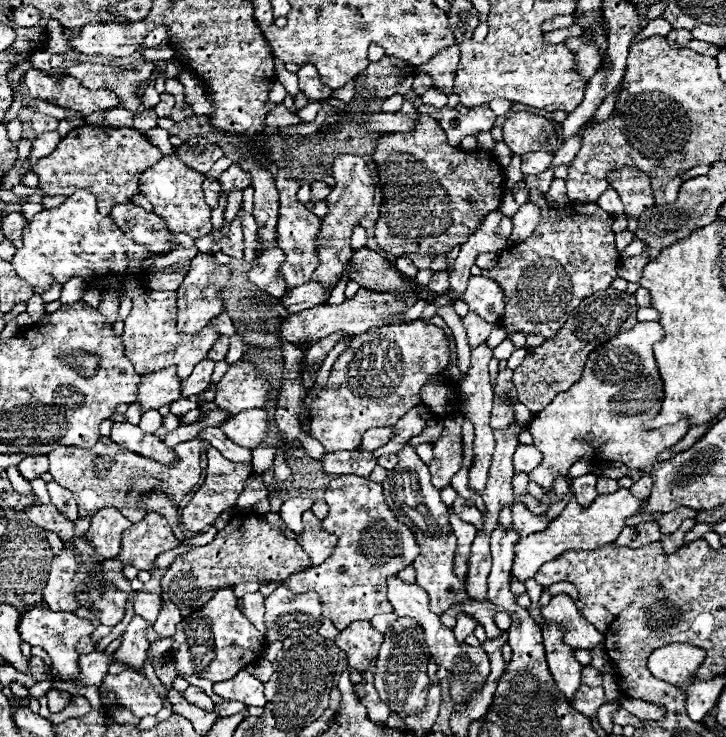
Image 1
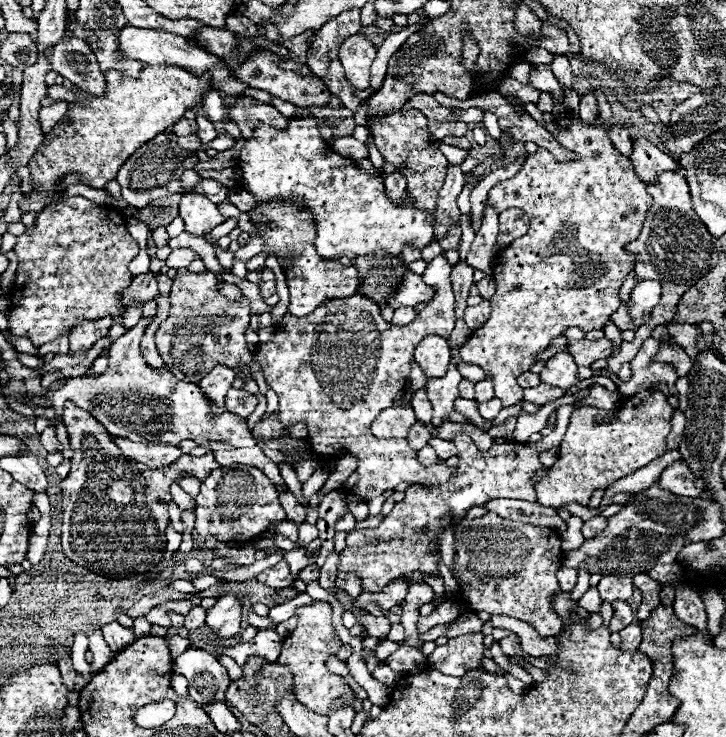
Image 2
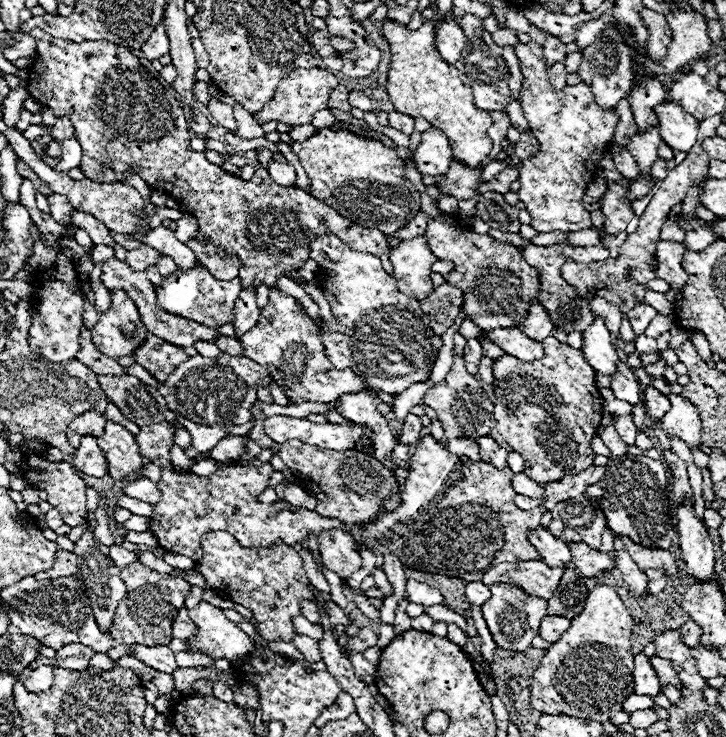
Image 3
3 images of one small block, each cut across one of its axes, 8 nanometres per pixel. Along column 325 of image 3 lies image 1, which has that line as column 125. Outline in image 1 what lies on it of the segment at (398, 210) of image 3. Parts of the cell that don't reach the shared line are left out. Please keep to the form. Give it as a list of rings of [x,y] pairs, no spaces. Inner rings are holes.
[[[80,126],[68,132],[66,138],[60,140],[58,148],[36,162],[36,166],[32,168],[38,178],[40,178],[40,188],[48,194],[48,196],[70,196],[74,190],[84,188],[90,190],[96,198],[98,198],[98,212],[108,216],[112,212],[114,204],[124,204],[124,202],[132,202],[132,196],[138,192],[138,176],[142,172],[146,172],[148,168],[152,168],[152,164],[156,164],[156,160],[160,160],[162,152],[150,144],[150,140],[140,134],[134,128],[106,128],[106,126]]]

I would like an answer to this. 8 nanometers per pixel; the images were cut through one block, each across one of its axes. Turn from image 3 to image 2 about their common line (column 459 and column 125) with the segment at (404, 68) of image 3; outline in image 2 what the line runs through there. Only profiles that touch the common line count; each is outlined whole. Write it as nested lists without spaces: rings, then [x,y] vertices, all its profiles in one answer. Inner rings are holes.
[[[166,64],[142,68],[140,78],[122,78],[122,72],[108,70],[104,96],[84,96],[84,92],[76,90],[76,102],[68,104],[70,120],[56,124],[44,137],[44,142],[38,148],[38,152],[28,162],[36,194],[42,194],[42,196],[28,194],[30,198],[26,202],[20,202],[20,208],[28,212],[40,212],[44,206],[48,206],[48,202],[52,202],[54,196],[60,194],[58,180],[70,172],[80,172],[82,180],[92,188],[104,188],[110,180],[116,178],[116,172],[120,170],[120,166],[128,160],[128,156],[132,156],[132,152],[136,152],[136,148],[140,148],[140,144],[146,144],[156,134],[162,134],[168,128],[172,128],[172,124],[176,124],[184,116],[186,110],[194,108],[196,104],[204,100],[204,94],[208,90],[212,90],[210,74],[194,76],[192,72],[180,66],[166,66]]]

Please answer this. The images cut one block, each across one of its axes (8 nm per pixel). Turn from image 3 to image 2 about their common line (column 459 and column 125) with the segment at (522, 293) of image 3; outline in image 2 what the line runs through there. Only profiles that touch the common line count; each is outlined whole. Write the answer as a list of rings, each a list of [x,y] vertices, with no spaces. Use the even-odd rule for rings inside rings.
[[[74,196],[64,202],[52,202],[42,212],[36,212],[36,222],[26,228],[14,246],[18,256],[18,272],[12,288],[12,310],[8,326],[12,334],[26,336],[36,348],[66,336],[68,330],[80,320],[96,320],[100,316],[122,314],[118,294],[130,286],[128,262],[136,258],[138,244],[126,230],[126,218],[108,206],[98,206],[84,196]]]

